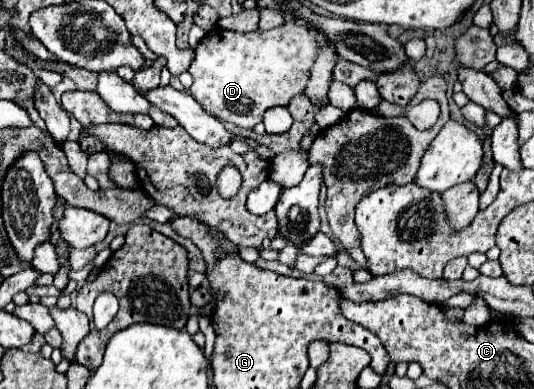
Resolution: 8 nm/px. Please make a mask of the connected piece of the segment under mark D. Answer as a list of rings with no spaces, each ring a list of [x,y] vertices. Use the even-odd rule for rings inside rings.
[[[284,23],[262,33],[236,33],[218,27],[194,49],[194,61],[188,69],[194,77],[190,95],[206,113],[220,121],[252,129],[262,121],[266,109],[288,105],[292,97],[304,93],[308,69],[316,55],[318,47],[310,31],[294,23]]]

